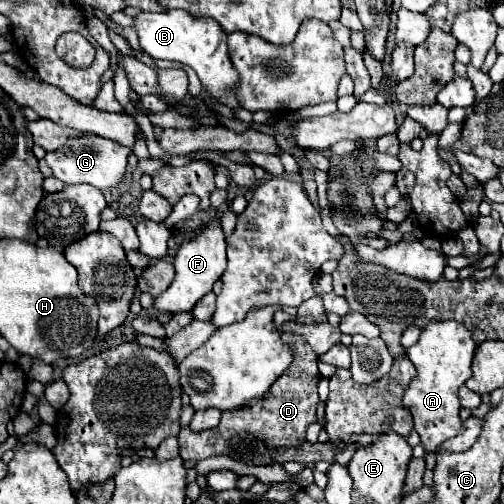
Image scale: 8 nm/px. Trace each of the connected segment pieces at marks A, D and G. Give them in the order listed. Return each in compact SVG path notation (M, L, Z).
M430 321L418 339L406 355L416 367L416 377L410 381L406 393L404 393L404 405L412 411L414 427L422 439L422 445L426 453L434 453L436 447L446 441L448 437L454 437L462 421L458 417L460 401L458 401L458 389L466 383L466 379L472 373L472 359L476 351L476 341L472 339L472 333L458 321Z
M282 333L282 341L284 345L290 345L292 353L294 353L294 361L290 365L290 369L286 369L286 373L282 373L282 377L270 387L270 397L266 401L260 401L258 405L246 405L246 409L236 409L234 413L222 413L220 425L202 433L192 433L190 429L182 429L178 435L180 441L180 457L184 461L200 461L200 459L208 459L210 455L216 453L228 453L234 459L242 461L242 455L236 455L234 451L242 451L242 449L234 449L234 447L254 447L254 443L264 443L268 449L278 449L280 445L302 445L306 441L306 429L310 423L316 421L316 405L318 405L318 391L316 385L320 381L320 373L318 373L318 355L310 349L310 345L306 345L306 341L302 341L302 337L292 337L292 333Z
M86 135L82 137L82 141L72 141L68 149L58 149L54 153L48 153L48 167L52 169L54 177L64 183L90 183L96 189L104 191L120 183L128 163L128 155L130 155L130 149L120 145L114 139Z

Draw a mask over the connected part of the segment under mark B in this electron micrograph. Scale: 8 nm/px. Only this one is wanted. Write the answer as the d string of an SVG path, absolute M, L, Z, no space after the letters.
M182 9L174 11L162 11L162 13L138 13L134 17L132 29L138 35L140 47L150 53L154 59L168 59L168 61L180 61L188 67L192 67L202 85L208 89L210 95L220 99L220 103L228 105L230 109L240 107L238 101L232 95L232 87L238 81L238 73L234 71L228 49L226 49L226 33L222 33L222 27L214 19L196 19L190 17L190 13Z

